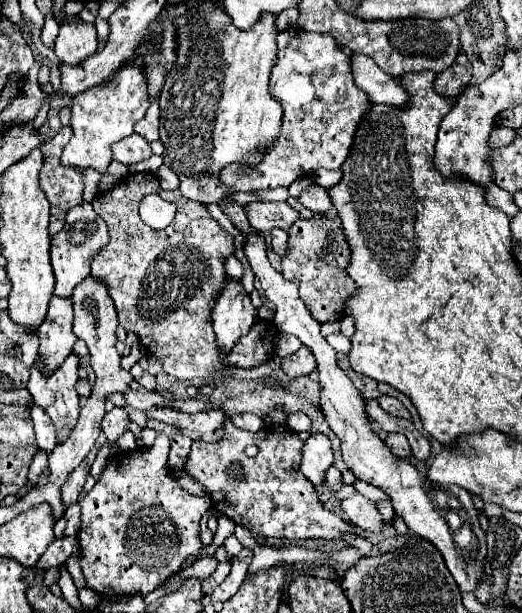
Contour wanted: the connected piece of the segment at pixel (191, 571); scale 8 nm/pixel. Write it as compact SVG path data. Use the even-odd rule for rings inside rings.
M214 558L197 560L191 567L172 576L167 586L172 586L173 583L178 583L189 578L205 580L205 578L208 578L216 570L217 564L218 561L214 560Z

